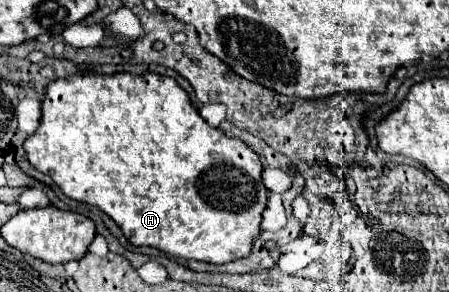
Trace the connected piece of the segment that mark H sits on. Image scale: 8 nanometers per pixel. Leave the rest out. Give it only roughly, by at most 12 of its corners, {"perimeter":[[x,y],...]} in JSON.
{"perimeter":[[70,75],[24,141],[132,245],[220,265],[260,157],[172,77]]}

